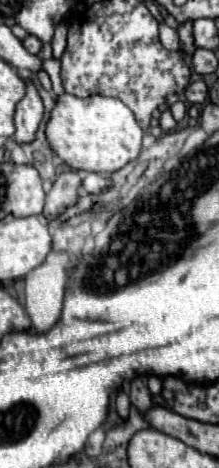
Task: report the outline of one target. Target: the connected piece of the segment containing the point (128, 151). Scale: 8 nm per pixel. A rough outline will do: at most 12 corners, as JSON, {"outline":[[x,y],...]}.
{"outline":[[62,93],[46,123],[64,167],[114,173],[144,131],[114,97]]}

